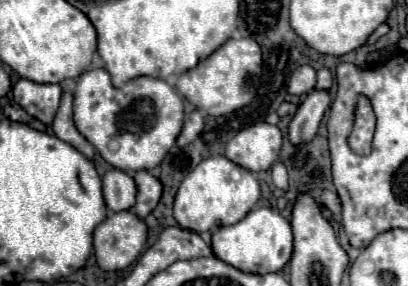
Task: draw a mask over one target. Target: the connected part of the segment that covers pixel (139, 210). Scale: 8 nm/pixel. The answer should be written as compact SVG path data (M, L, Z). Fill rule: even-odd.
M136 171L134 179L138 185L138 197L136 197L134 211L136 215L140 215L140 219L144 219L146 215L150 215L156 209L162 197L162 183L158 177L150 175L148 171Z

